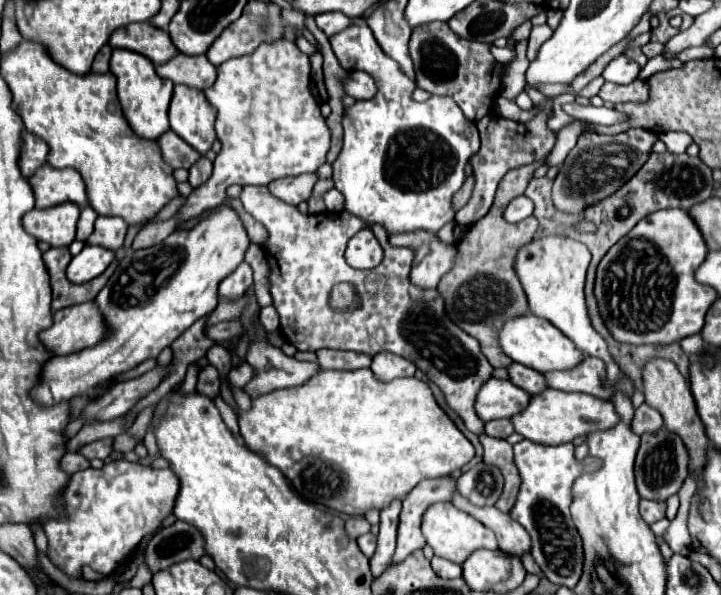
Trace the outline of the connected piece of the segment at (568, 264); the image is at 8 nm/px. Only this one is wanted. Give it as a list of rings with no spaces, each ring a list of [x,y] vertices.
[[[546,236],[546,238],[526,244],[518,252],[514,270],[528,296],[530,312],[552,322],[564,336],[568,336],[576,344],[576,348],[584,356],[596,356],[604,360],[606,378],[612,386],[616,386],[616,384],[622,384],[622,380],[626,378],[626,372],[612,358],[608,350],[608,342],[592,328],[588,306],[586,306],[586,296],[584,296],[588,266],[590,266],[590,250],[582,242],[564,238],[564,236]]]

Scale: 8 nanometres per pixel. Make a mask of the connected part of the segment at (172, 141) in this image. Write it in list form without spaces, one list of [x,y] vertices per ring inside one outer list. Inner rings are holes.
[[[172,130],[162,134],[156,142],[160,146],[162,160],[166,164],[170,164],[172,168],[186,168],[188,170],[200,158],[200,154],[196,150],[192,150],[192,146],[184,144],[184,140],[180,136],[176,136]]]

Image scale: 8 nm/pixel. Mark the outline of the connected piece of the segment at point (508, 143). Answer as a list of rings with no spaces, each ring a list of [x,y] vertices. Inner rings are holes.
[[[542,102],[540,106],[542,106],[542,112],[532,122],[526,122],[526,124],[506,120],[506,118],[496,116],[496,114],[484,116],[482,120],[476,122],[476,126],[480,130],[480,140],[482,140],[480,150],[470,158],[472,168],[474,168],[474,176],[476,176],[476,186],[474,186],[474,194],[472,194],[470,202],[456,212],[458,226],[470,226],[472,222],[480,220],[490,210],[498,182],[504,178],[506,172],[520,168],[524,164],[532,164],[536,160],[544,158],[552,150],[556,138],[554,138],[554,132],[546,126],[546,116],[552,110],[552,102]]]

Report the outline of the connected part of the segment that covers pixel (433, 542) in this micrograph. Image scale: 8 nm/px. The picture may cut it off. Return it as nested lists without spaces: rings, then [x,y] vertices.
[[[438,502],[432,504],[422,518],[422,534],[426,538],[426,544],[434,550],[436,556],[446,558],[454,564],[462,564],[464,558],[468,558],[474,550],[478,548],[488,548],[488,550],[496,550],[496,536],[492,534],[490,528],[486,528],[484,524],[480,524],[476,518],[472,518],[470,514],[458,510],[456,506],[452,506],[452,502]]]

